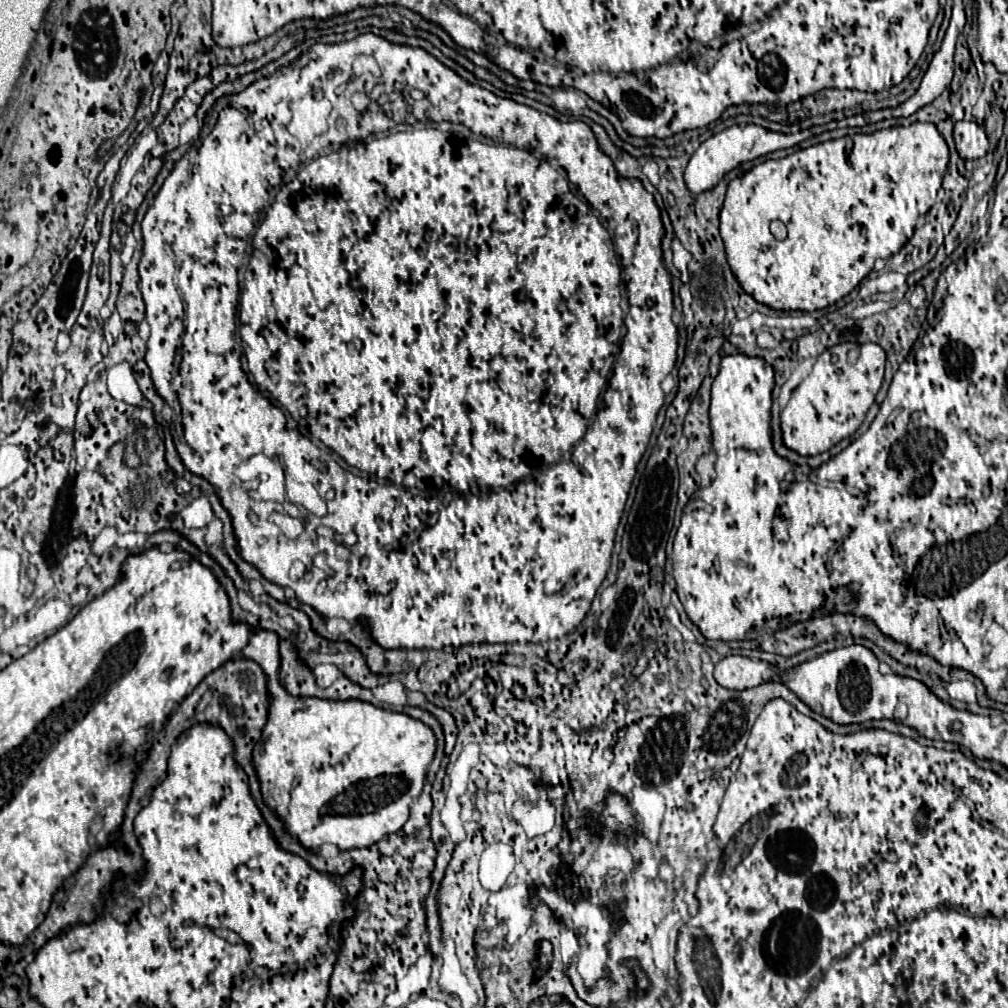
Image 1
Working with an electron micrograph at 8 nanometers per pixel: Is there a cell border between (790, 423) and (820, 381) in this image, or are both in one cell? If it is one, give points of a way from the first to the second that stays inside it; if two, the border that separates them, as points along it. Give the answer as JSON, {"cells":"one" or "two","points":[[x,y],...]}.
{"cells":"one","points":[[787,416]]}

